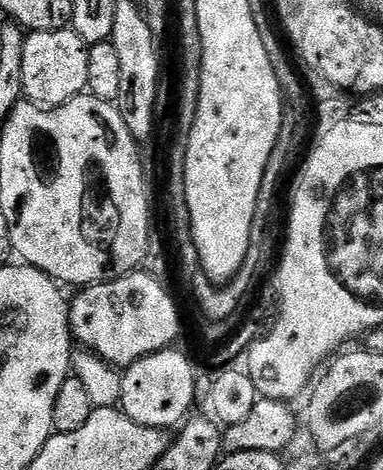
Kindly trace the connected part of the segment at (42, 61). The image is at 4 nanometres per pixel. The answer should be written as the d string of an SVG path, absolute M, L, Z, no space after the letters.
M72 29L32 31L24 41L23 96L37 107L59 107L88 88L90 47Z

